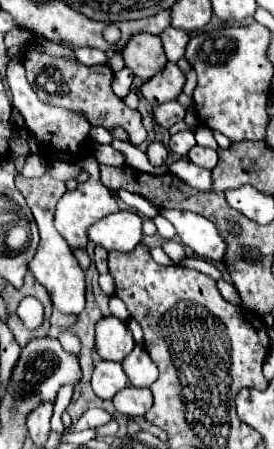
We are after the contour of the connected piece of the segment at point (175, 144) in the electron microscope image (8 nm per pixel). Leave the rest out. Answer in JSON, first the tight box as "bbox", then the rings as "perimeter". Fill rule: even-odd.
{"bbox":[169,131,195,155],"perimeter":[[[179,131],[179,133],[171,135],[171,141],[169,141],[169,149],[179,155],[187,155],[193,145],[195,145],[193,131]]]}

